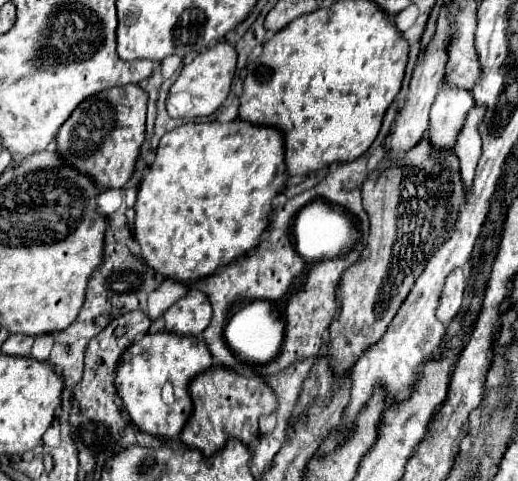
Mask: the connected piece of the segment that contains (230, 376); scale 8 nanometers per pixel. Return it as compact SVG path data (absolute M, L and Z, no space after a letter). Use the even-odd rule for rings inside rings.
M216 367L198 373L188 385L192 397L192 415L184 425L180 439L184 445L192 445L204 453L204 457L214 455L228 437L236 437L250 445L258 437L258 419L276 409L278 399L272 387L258 375L244 377L230 367Z

